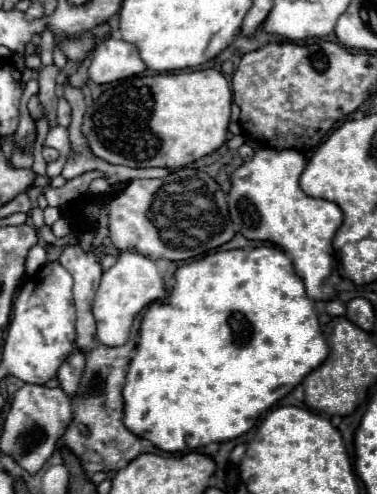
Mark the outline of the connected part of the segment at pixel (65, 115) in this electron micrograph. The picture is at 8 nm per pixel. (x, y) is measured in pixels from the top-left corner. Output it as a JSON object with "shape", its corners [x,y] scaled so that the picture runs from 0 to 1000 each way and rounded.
{"shape":[[[156,200],[156,221],[151,221],[151,249],[178,257],[188,249],[188,213],[178,209],[178,200]]]}

